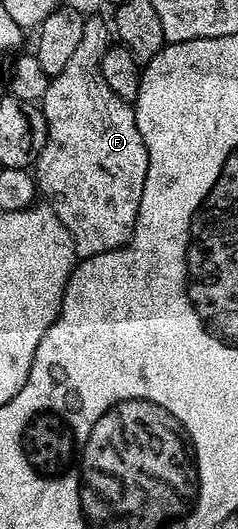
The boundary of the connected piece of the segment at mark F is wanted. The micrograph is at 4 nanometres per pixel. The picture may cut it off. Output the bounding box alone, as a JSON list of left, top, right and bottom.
[32,16,148,258]

